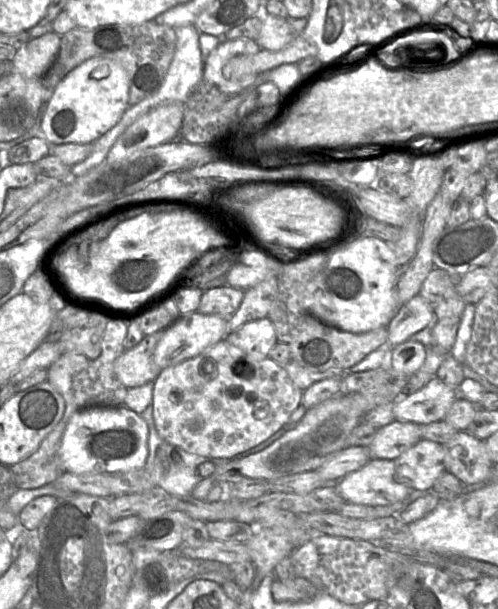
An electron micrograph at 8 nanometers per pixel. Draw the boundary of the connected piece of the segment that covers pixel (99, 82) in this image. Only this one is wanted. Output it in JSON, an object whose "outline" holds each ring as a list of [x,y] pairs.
{"outline":[[[102,57],[88,59],[71,70],[55,88],[43,113],[41,131],[50,146],[94,143],[119,122],[128,101],[129,78],[123,67]]]}

